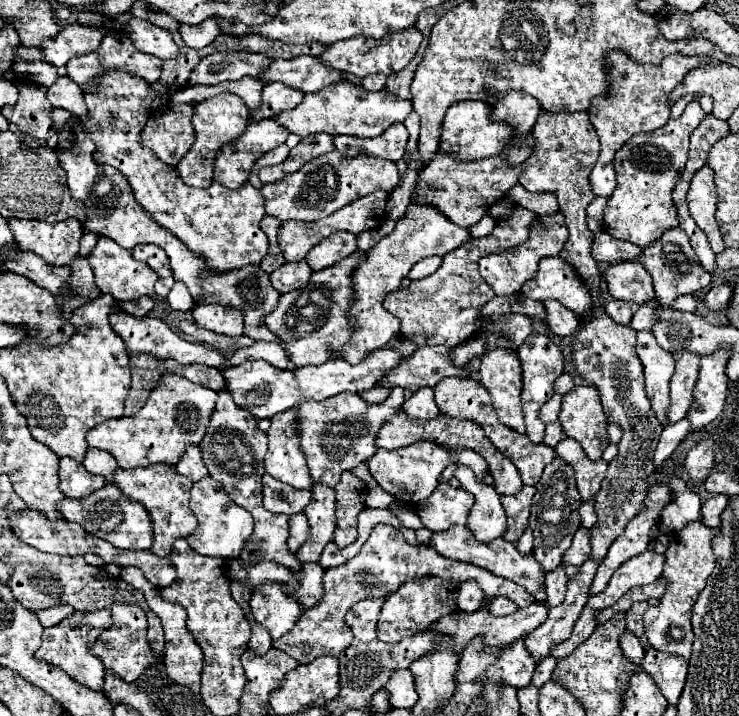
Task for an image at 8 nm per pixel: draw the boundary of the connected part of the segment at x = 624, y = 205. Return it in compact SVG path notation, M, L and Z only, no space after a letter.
M687 106L677 120L669 120L663 128L655 132L633 136L615 154L617 188L609 198L605 208L605 230L619 238L629 240L637 246L649 246L667 228L677 226L677 210L671 200L671 192L683 172L687 160L687 146L691 132L699 126L705 112L699 106Z

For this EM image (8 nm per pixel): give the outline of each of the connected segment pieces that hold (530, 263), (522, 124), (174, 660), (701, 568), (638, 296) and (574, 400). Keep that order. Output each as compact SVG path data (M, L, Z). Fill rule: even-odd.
M563 212L543 216L533 224L533 232L531 232L529 240L519 244L519 248L509 248L507 252L501 252L501 254L483 256L483 260L479 260L479 272L485 278L485 282L493 288L495 296L517 294L521 290L521 286L535 276L537 264L539 264L541 258L559 256L563 244L567 242L567 236L569 236L569 232L567 232L567 226L565 226Z
M507 92L499 96L499 100L493 104L495 120L509 122L515 126L513 136L531 132L539 112L541 112L539 102L533 96L527 96L525 92Z
M123 568L121 570L121 578L131 584L133 588L139 588L143 594L145 594L145 600L149 604L149 608L161 618L161 624L163 624L163 630L165 630L165 670L167 670L167 676L181 684L181 686L187 686L191 692L199 694L199 686L201 686L201 668L203 668L203 654L201 654L201 648L199 644L195 642L195 638L191 636L191 632L187 630L185 626L185 610L179 606L179 604L173 604L173 602L165 602L161 596L159 596L159 590L141 574L141 570L137 568Z
M701 520L689 522L675 538L669 540L667 546L667 564L663 570L663 578L667 580L665 594L661 596L657 606L649 606L649 610L643 616L645 622L645 634L653 648L671 652L683 658L691 656L693 646L693 628L691 628L691 610L699 596L699 592L705 588L707 578L711 576L715 568L715 556L711 550L711 538L717 536L719 530L707 528ZM671 628L679 628L683 634L671 634Z
M637 260L613 264L605 272L605 280L609 286L609 294L617 300L643 306L645 302L655 298L651 274Z
M577 386L561 400L559 420L563 432L575 438L591 460L599 460L609 446L607 416L601 406L601 396L595 386Z

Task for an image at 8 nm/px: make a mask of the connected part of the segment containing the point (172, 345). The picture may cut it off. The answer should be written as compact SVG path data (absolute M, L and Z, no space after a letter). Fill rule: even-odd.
M113 308L111 310L111 326L123 338L123 342L127 344L129 354L149 352L149 354L153 354L157 358L173 358L179 364L195 364L197 362L197 364L207 364L207 366L215 366L215 368L219 368L223 364L223 360L225 360L225 356L221 352L217 352L217 350L211 350L211 348L205 348L201 344L183 340L173 330L169 330L169 326L159 318L151 318L151 316L135 318L135 316L129 316L123 310Z

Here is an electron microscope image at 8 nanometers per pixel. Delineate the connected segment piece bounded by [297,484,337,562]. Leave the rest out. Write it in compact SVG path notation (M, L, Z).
M325 484L313 486L313 500L305 508L305 516L311 524L311 538L299 548L297 558L301 562L317 562L325 544L333 538L335 530L335 490Z

